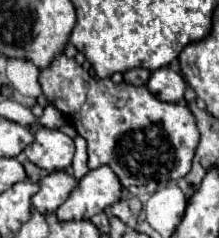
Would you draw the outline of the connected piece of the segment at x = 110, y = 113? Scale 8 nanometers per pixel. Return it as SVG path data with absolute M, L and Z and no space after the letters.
M60 55L52 61L50 67L40 69L40 85L44 97L54 105L70 125L82 135L88 143L88 167L96 169L100 165L110 165L118 175L124 187L138 185L144 187L150 181L156 181L158 187L166 187L168 181L176 181L190 171L190 163L200 139L196 121L186 103L164 103L156 99L144 85L136 87L130 83L112 83L112 79L96 79L86 69L82 69L74 59Z

